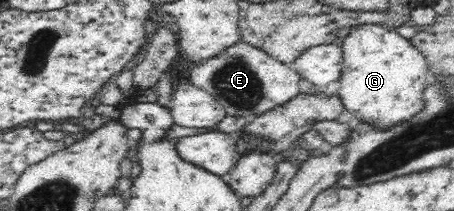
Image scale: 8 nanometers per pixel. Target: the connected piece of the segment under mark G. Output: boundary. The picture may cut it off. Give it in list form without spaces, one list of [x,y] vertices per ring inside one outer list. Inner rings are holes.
[[[362,24],[340,41],[343,69],[338,96],[344,109],[380,130],[411,120],[424,109],[423,93],[431,79],[426,58],[391,27]]]

